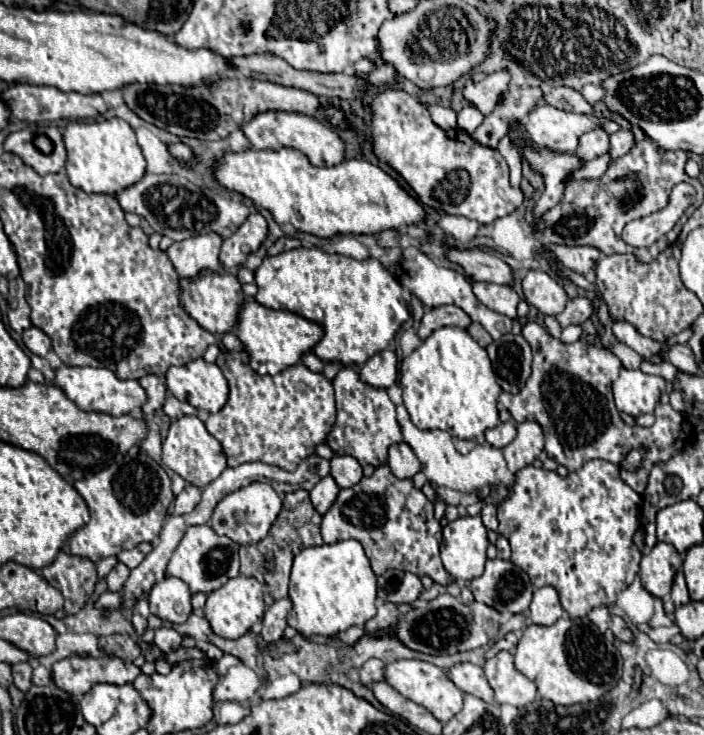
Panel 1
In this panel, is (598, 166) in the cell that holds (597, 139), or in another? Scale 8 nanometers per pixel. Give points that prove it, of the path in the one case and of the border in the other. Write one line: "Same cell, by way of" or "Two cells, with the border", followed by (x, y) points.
Two cells, with the border (584, 162), (594, 160), (594, 158), (597, 158), (598, 156), (601, 156), (602, 154), (605, 154), (609, 151)

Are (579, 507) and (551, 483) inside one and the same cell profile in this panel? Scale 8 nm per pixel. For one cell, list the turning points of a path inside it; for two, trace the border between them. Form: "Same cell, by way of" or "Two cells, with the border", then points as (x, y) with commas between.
Same cell, by way of (577, 505)

